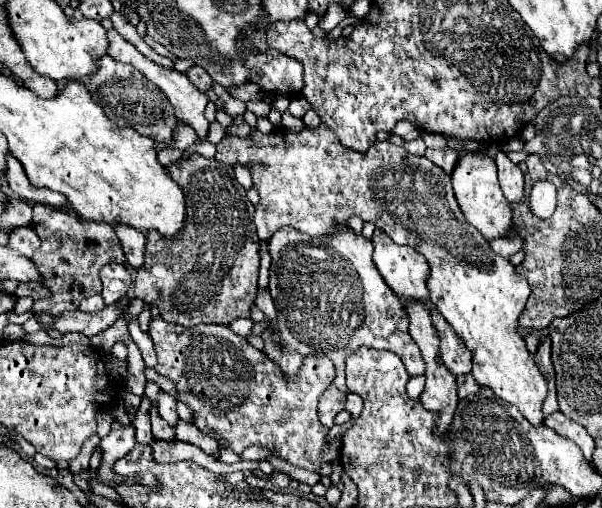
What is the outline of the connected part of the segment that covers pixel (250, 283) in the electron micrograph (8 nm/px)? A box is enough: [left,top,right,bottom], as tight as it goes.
[133,153,259,327]

